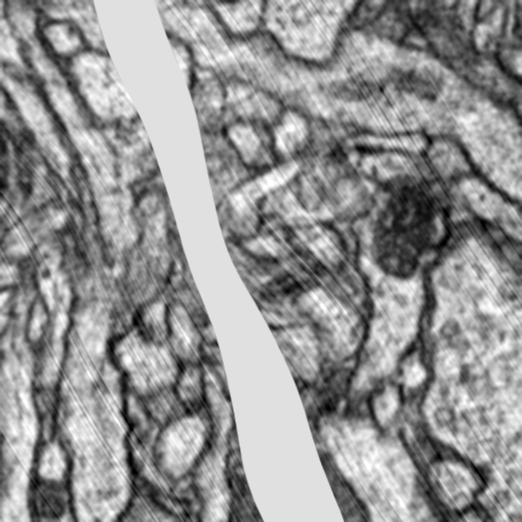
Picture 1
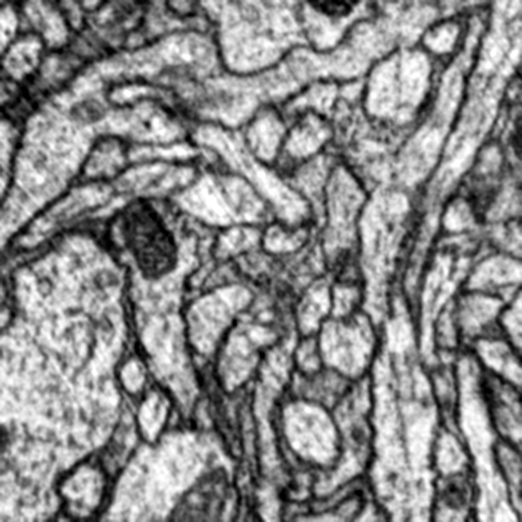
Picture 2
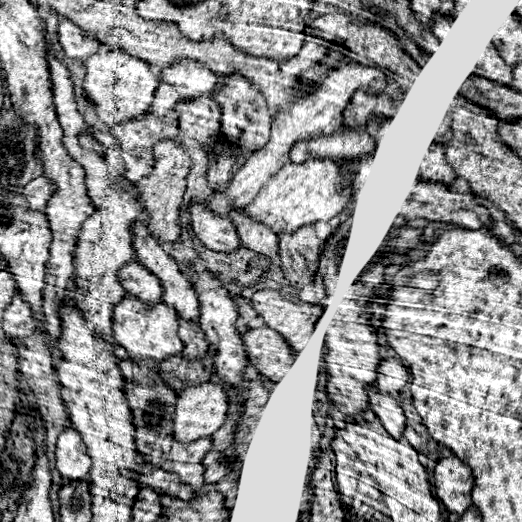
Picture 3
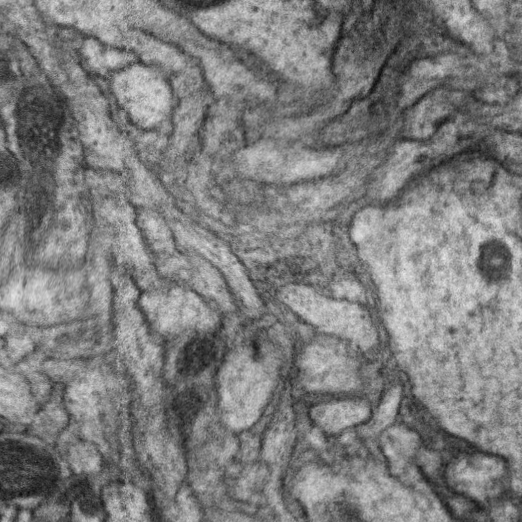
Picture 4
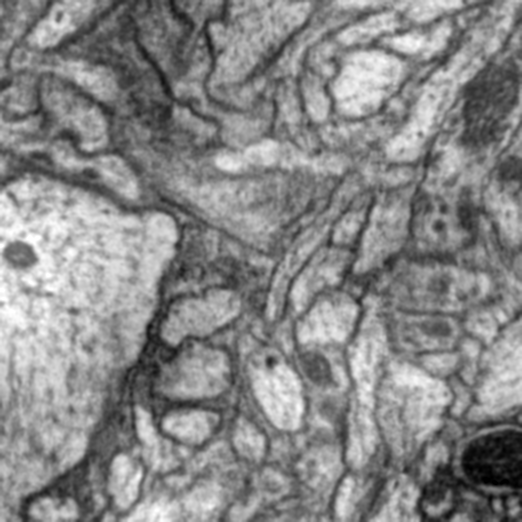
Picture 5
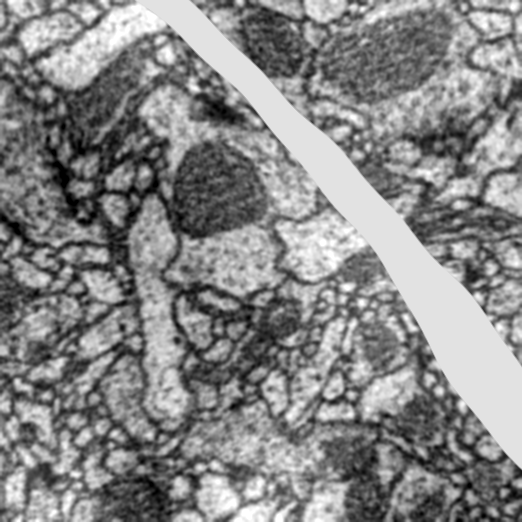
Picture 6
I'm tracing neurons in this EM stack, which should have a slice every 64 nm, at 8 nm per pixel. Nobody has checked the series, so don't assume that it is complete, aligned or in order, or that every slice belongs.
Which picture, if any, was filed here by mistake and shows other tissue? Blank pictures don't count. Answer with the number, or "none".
6

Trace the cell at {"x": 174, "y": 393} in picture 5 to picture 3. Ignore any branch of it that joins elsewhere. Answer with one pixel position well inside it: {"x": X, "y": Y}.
{"x": 266, "y": 352}

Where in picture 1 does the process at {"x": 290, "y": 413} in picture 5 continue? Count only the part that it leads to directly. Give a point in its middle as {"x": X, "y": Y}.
{"x": 177, "y": 451}

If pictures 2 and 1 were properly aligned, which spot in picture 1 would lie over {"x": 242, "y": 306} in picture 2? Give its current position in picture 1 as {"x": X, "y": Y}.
{"x": 313, "y": 309}

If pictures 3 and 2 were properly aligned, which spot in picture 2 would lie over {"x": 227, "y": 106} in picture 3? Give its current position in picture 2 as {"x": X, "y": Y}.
{"x": 289, "y": 113}

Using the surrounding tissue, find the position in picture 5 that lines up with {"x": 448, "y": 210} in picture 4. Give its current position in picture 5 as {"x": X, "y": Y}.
{"x": 60, "y": 221}

